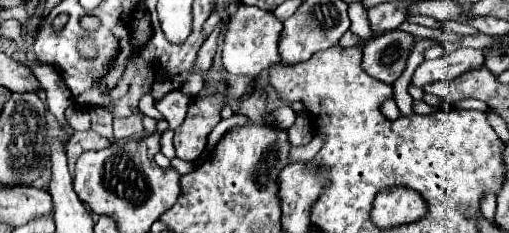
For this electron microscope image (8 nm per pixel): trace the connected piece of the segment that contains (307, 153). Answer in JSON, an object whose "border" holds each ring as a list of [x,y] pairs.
{"border":[[[317,134],[305,146],[293,146],[289,153],[289,163],[312,160],[323,145],[323,136]]]}

